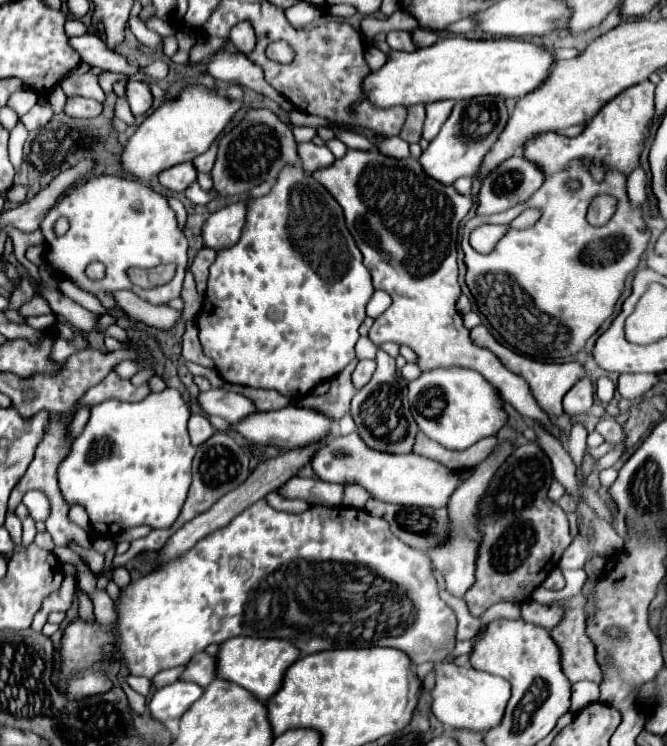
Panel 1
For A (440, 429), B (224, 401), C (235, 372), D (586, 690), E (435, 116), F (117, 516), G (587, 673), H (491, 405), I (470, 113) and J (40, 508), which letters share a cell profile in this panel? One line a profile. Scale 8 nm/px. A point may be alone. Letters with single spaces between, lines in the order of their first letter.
A H
B
C
D
E
F
G
I
J

